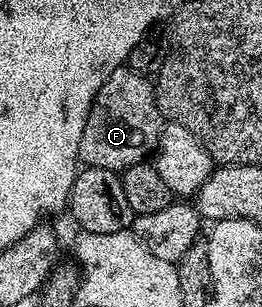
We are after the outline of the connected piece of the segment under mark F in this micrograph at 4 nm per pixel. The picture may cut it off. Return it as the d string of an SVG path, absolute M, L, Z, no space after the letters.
M129 66L117 68L112 74L108 74L88 110L88 122L84 122L84 134L80 134L79 161L87 168L107 168L120 174L125 168L143 163L155 151L163 125L164 117L158 110L153 83Z

